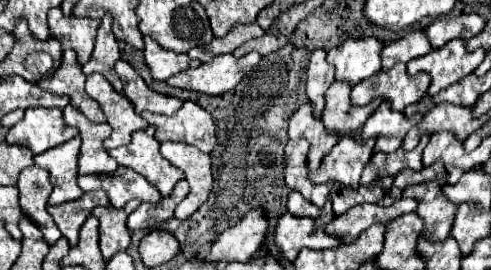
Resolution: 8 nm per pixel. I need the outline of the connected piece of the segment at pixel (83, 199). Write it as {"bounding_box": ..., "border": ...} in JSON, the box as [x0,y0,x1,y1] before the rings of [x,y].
{"bounding_box":[47,189,109,247],"border":[[[101,189],[83,193],[75,201],[67,201],[67,203],[53,205],[53,207],[49,205],[47,211],[55,219],[63,237],[69,239],[71,247],[75,247],[79,243],[81,225],[85,223],[85,219],[91,215],[93,207],[97,207],[97,205],[109,205],[109,199],[105,197],[105,191],[101,191]]]}

